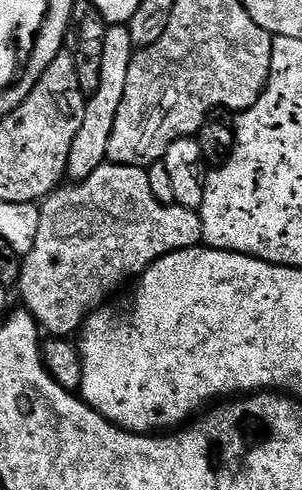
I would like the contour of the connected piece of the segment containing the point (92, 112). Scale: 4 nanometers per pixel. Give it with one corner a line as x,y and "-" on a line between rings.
114,24
106,27
103,38
103,74
99,74
99,90
88,97
83,126
79,126
79,134
75,134
75,142
71,142
71,154
67,158
66,177
70,181
91,178
99,166
107,160
107,142
111,142
111,129
115,127
115,114
119,114
119,106
123,102
123,90
127,90
127,70
133,61
135,49
131,42
128,27

